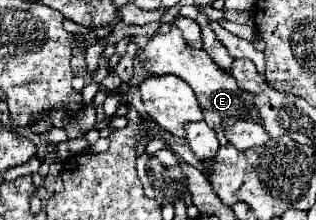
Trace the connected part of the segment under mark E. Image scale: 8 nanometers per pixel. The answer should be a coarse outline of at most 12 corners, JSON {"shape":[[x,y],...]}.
{"shape":[[174,21],[136,59],[192,87],[204,121],[256,119],[252,95],[190,47]]}

